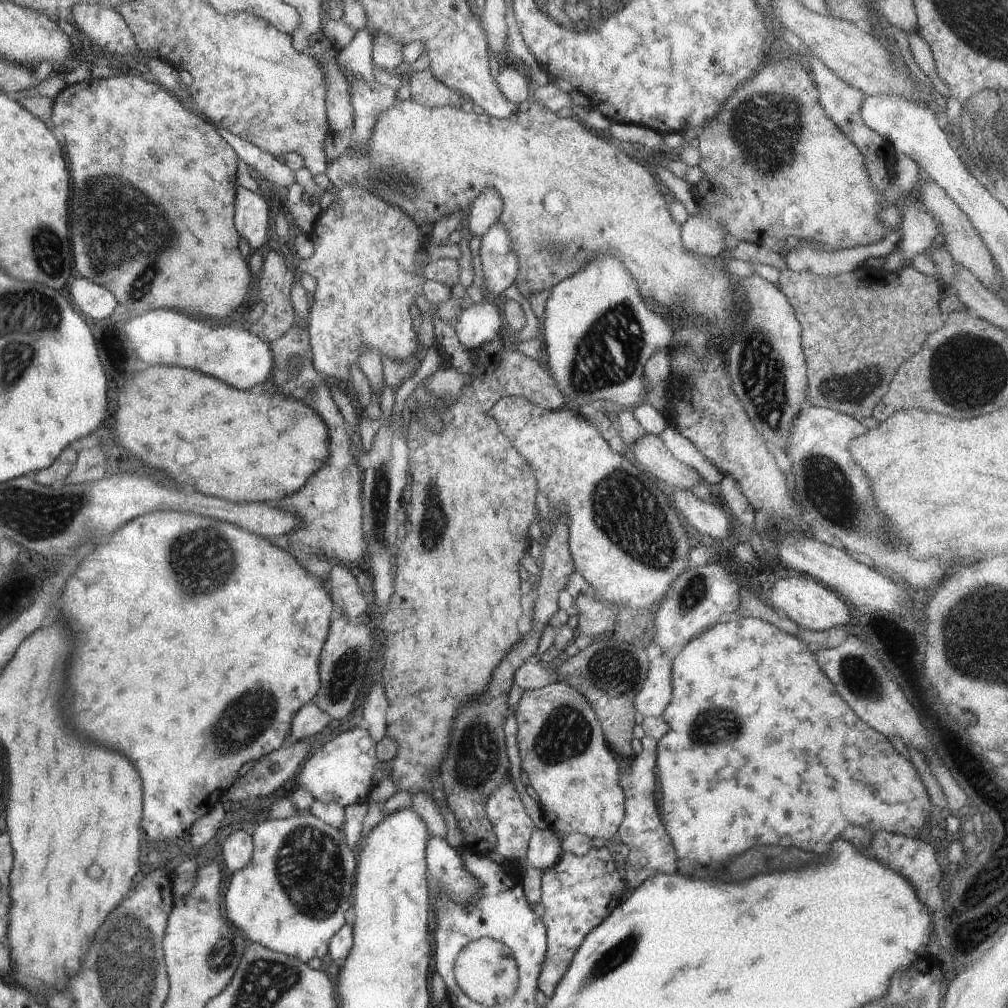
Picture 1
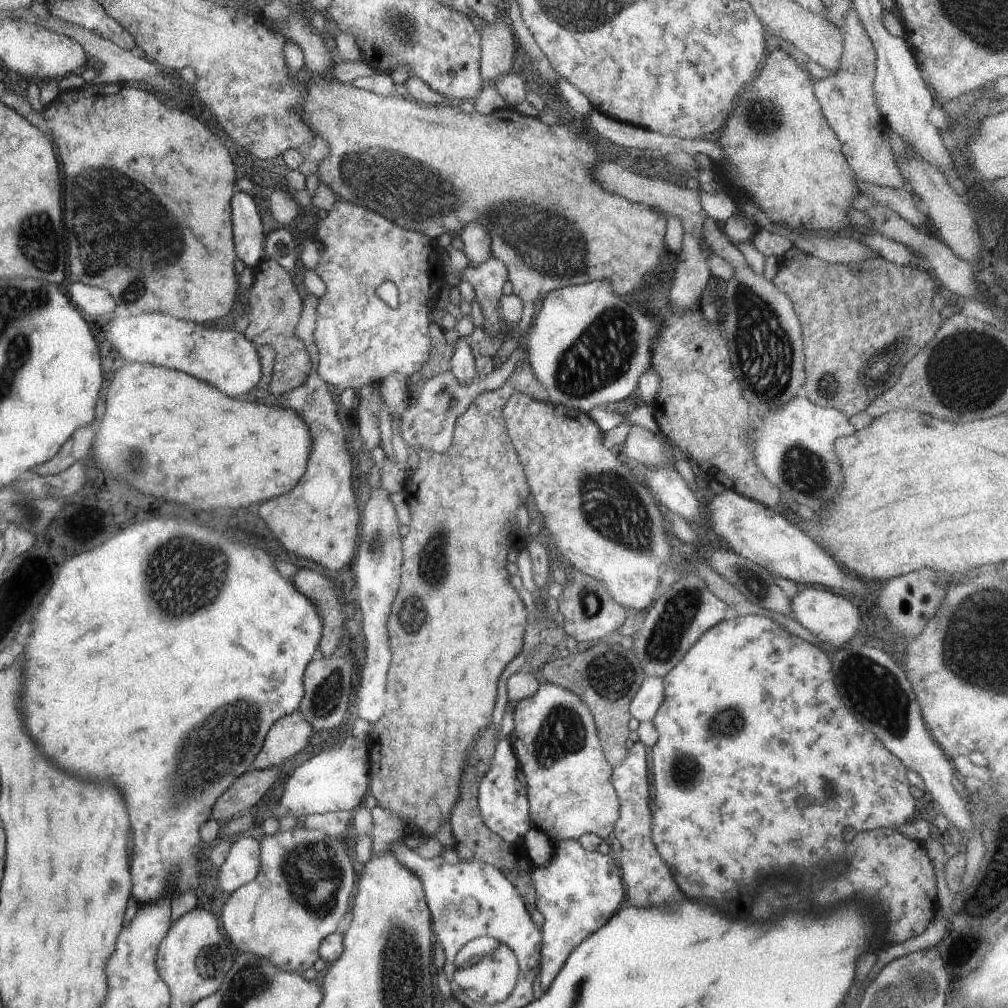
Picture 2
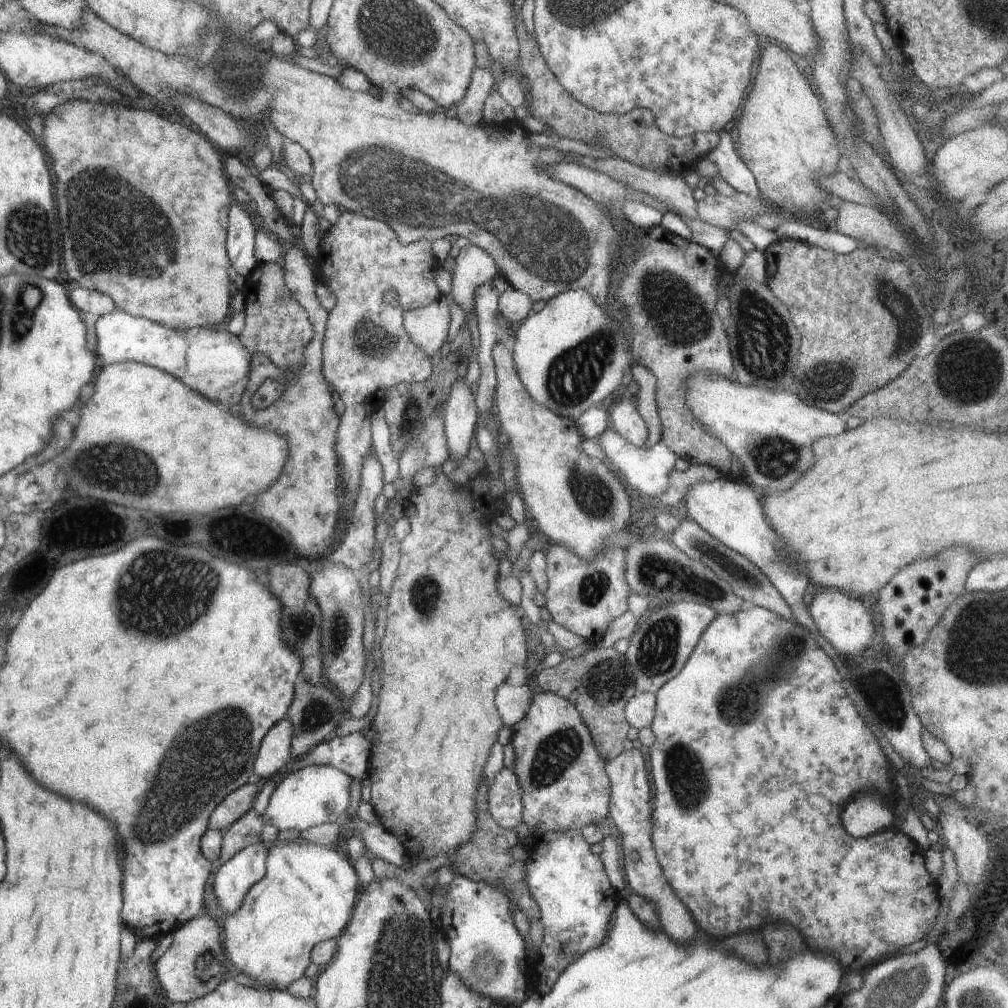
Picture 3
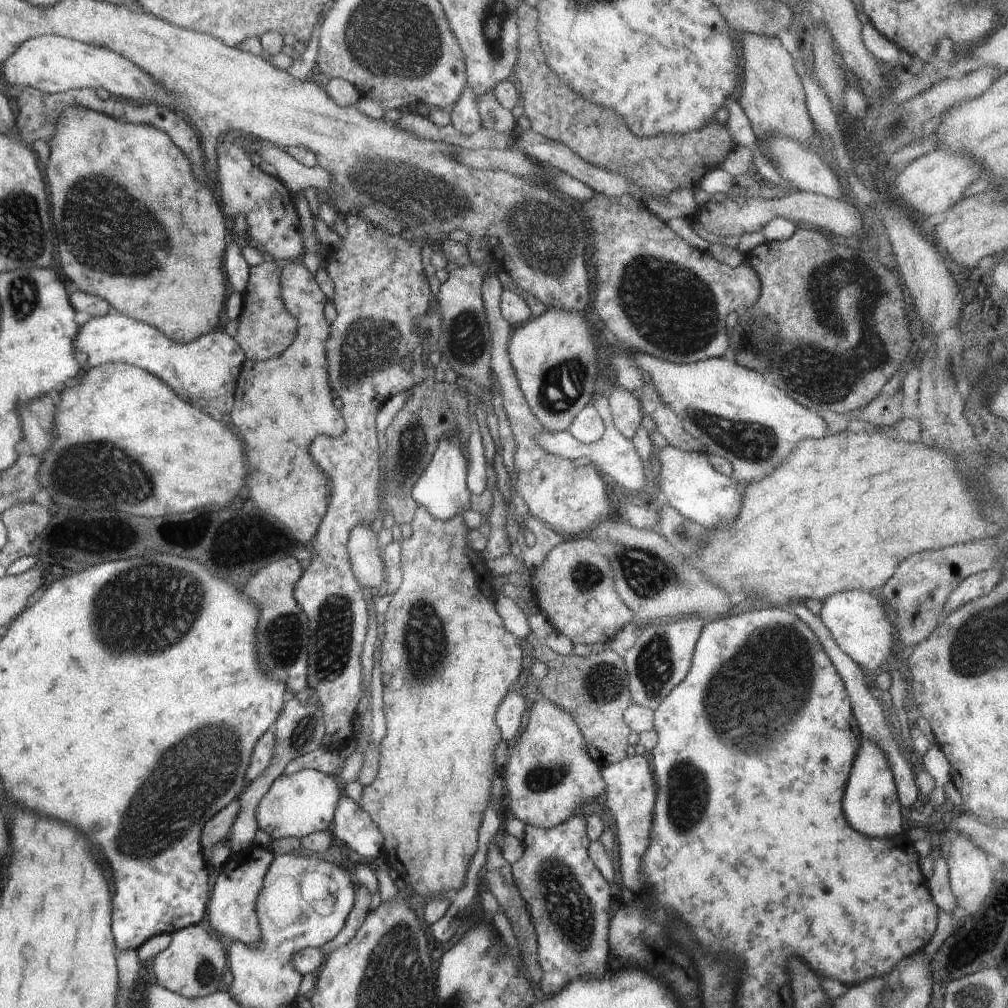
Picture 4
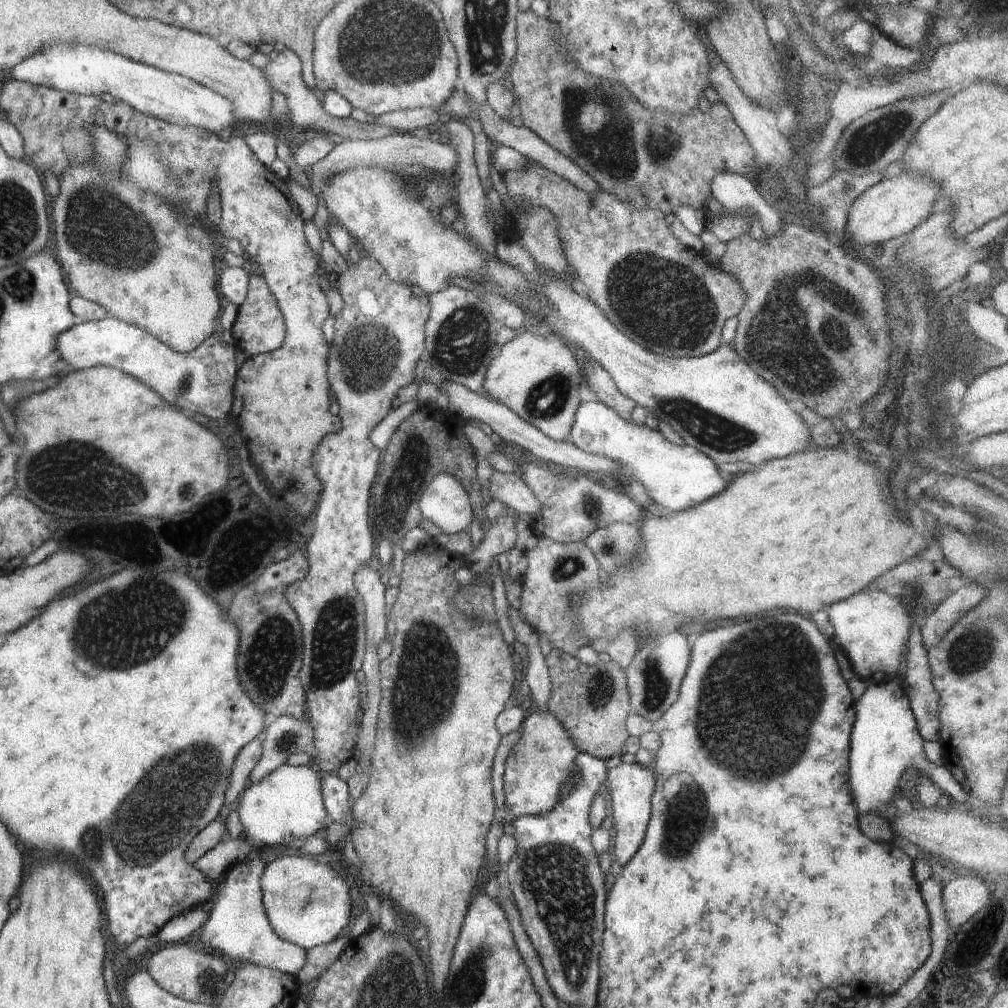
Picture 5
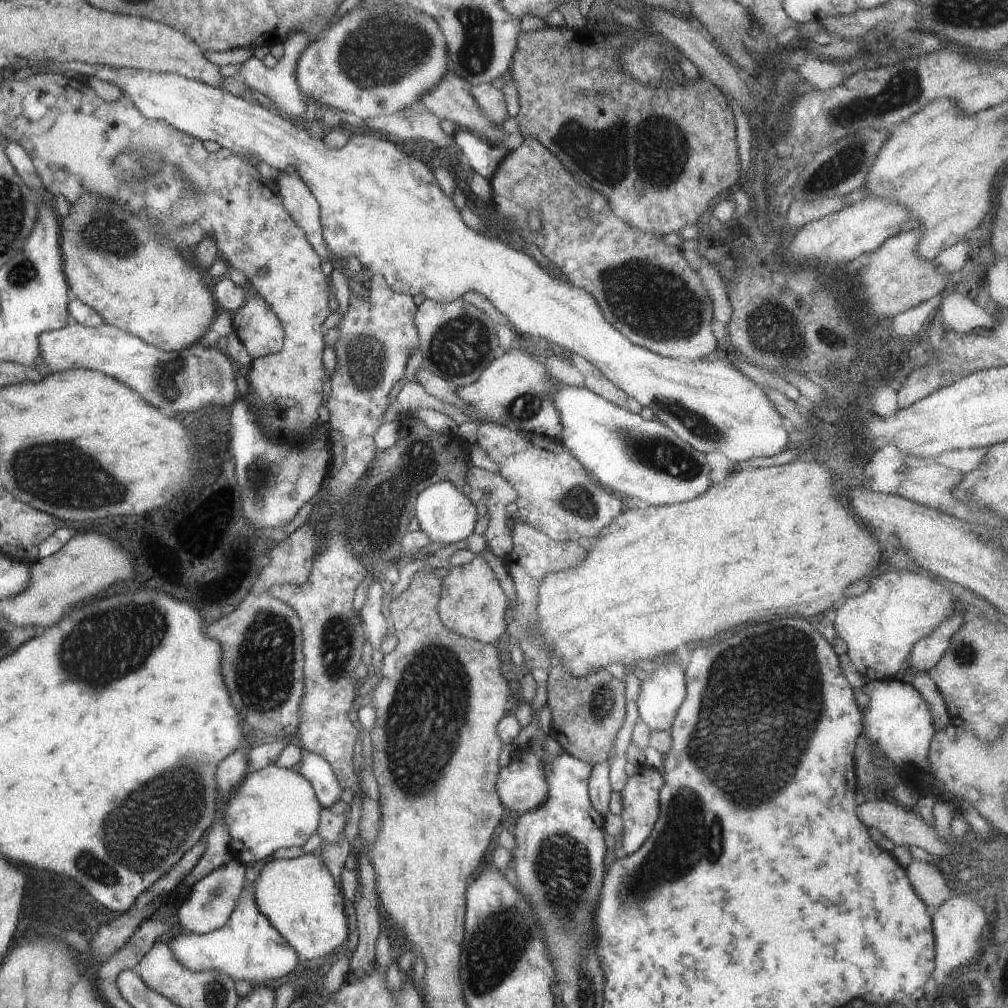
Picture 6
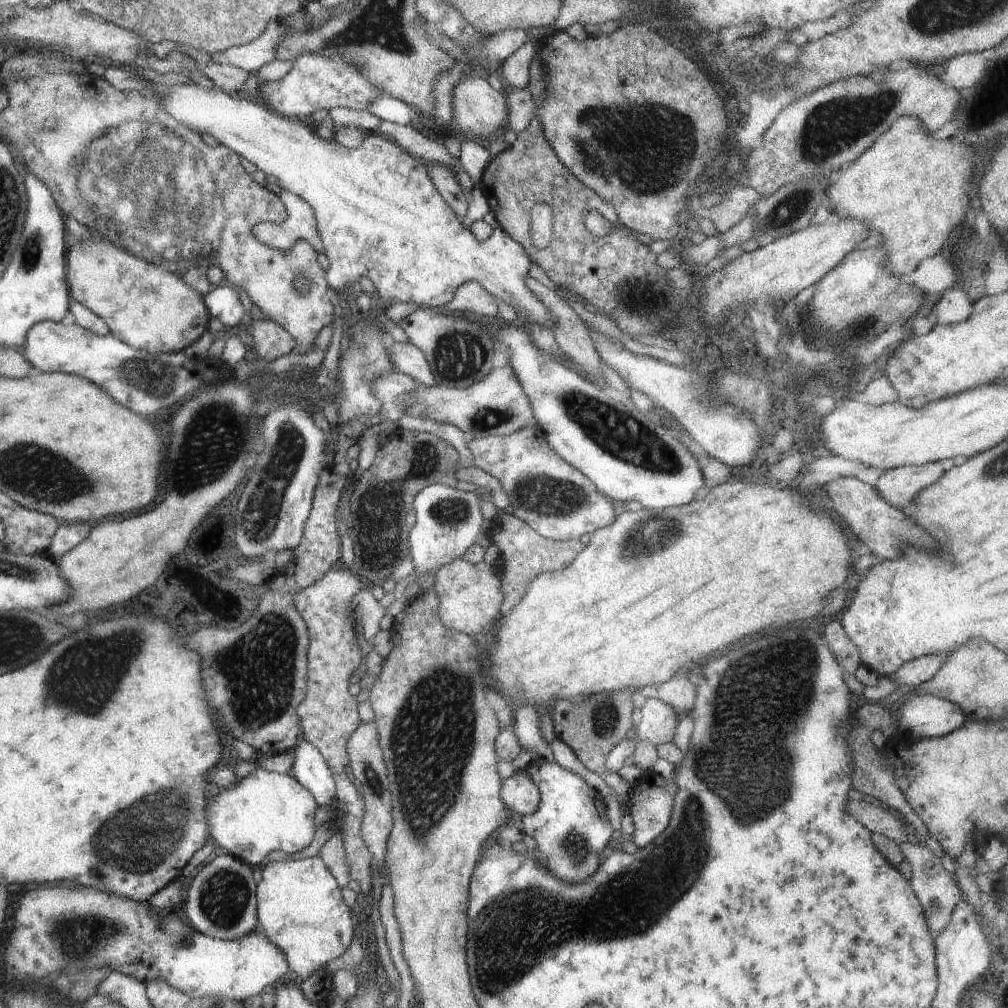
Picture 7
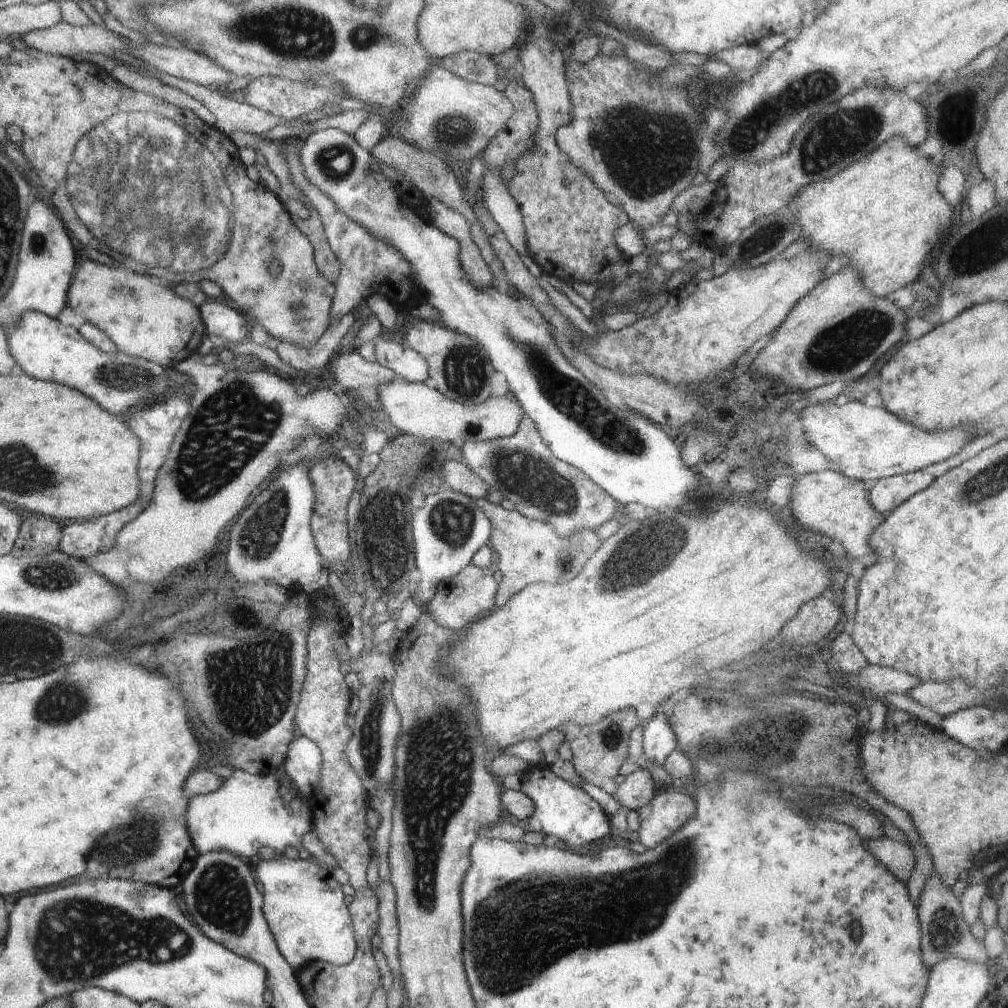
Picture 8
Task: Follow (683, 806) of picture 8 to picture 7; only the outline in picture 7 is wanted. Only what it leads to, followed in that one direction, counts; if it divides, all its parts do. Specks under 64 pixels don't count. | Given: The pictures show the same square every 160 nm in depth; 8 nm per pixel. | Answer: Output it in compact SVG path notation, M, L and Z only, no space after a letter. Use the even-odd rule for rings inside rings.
M654 770L642 773L640 778L633 784L627 804L629 814L635 824L635 830L629 838L638 848L646 848L671 822L671 812L674 806L678 785L675 780L668 780L655 773Z

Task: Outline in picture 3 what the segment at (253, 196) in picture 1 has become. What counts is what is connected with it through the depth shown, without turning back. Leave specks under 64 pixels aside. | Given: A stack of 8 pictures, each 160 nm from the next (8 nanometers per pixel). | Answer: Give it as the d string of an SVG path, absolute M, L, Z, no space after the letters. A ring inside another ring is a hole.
M241 204L230 208L230 226L226 240L226 250L232 268L246 279L259 263L255 255L257 232L254 230L249 210L250 207Z

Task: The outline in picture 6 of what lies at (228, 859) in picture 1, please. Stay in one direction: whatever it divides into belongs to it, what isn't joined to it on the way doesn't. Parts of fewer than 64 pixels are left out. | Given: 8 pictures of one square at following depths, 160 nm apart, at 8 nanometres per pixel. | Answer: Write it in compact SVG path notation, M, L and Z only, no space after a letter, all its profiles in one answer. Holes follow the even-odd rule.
M246 885L242 888L234 912L218 930L202 935L180 930L171 933L167 937L167 945L175 959L188 970L218 970L234 982L244 980L253 986L265 984L268 980L278 980L282 976L291 976L300 960L298 953L258 910L253 893Z

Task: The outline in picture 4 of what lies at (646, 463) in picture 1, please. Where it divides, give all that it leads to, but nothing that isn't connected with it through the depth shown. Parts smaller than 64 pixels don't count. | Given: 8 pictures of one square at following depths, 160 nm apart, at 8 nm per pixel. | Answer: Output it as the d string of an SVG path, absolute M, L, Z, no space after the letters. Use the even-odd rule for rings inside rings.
M615 384L611 387L607 399L615 427L627 439L631 439L636 434L643 418L638 396Z

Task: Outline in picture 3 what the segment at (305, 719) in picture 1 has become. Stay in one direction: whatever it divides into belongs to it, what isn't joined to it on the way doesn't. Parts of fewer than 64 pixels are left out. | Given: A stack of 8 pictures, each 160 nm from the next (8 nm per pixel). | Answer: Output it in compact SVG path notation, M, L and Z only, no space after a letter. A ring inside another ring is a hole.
M288 720L277 722L262 739L253 764L254 780L265 781L292 759L293 728Z

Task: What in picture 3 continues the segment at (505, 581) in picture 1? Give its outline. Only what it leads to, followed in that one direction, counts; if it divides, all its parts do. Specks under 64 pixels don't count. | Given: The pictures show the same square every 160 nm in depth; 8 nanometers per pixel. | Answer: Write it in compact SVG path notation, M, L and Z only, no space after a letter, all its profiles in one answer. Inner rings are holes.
M440 466L434 467L436 468L436 481L431 484L430 486L424 487L414 487L412 492L408 495L408 498L404 504L402 504L405 508L405 516L408 517L411 526L411 532L407 535L400 545L400 564L398 566L397 572L398 576L396 576L396 582L393 583L391 592L388 597L388 604L386 605L387 610L387 625L385 629L384 637L381 640L381 651L382 651L382 664L381 664L381 673L379 675L381 688L378 694L379 698L379 706L377 715L373 718L372 721L372 728L378 733L378 741L373 742L373 747L371 750L371 757L370 757L370 766L369 766L369 779L372 782L371 788L371 798L369 803L372 805L375 814L379 817L381 825L388 829L391 833L396 834L399 838L399 841L402 843L402 846L405 850L405 853L410 856L412 859L416 860L416 864L420 860L418 855L419 854L426 854L427 858L434 858L438 856L440 852L446 852L449 854L449 857L452 858L452 853L456 853L457 849L461 847L464 843L467 843L469 839L472 838L474 831L476 830L476 793L478 792L479 786L483 782L483 770L486 766L486 761L490 758L490 750L492 750L492 745L494 742L497 741L498 732L503 727L502 719L500 718L499 712L497 711L496 706L494 706L494 692L497 691L498 686L502 683L506 682L506 678L508 678L508 674L510 674L510 670L514 668L514 666L523 666L523 667L533 667L535 665L536 660L536 652L535 648L533 648L533 640L532 634L529 631L529 627L527 621L524 618L523 612L521 611L520 607L516 607L512 604L508 604L500 594L498 594L498 590L496 590L496 580L498 580L498 560L496 558L492 558L492 544L490 544L490 531L488 526L484 524L484 520L486 520L486 514L488 514L488 508L486 508L486 498L482 496L484 492L478 492L478 490L486 490L488 488L489 482L489 473L484 472L477 476L475 479L472 479L467 484L458 485L453 483L446 477L446 472L448 470L448 466Z

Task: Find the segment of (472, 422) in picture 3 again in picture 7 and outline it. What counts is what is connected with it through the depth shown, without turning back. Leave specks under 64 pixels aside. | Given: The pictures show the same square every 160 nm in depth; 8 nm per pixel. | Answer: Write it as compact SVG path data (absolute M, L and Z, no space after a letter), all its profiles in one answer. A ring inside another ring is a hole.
M442 483L423 488L413 502L416 523L409 527L409 557L412 558L417 574L416 580L405 589L408 600L422 592L422 578L426 574L436 574L439 568L450 564L454 559L462 559L474 544L485 541L484 518L480 505L483 495L461 491Z

